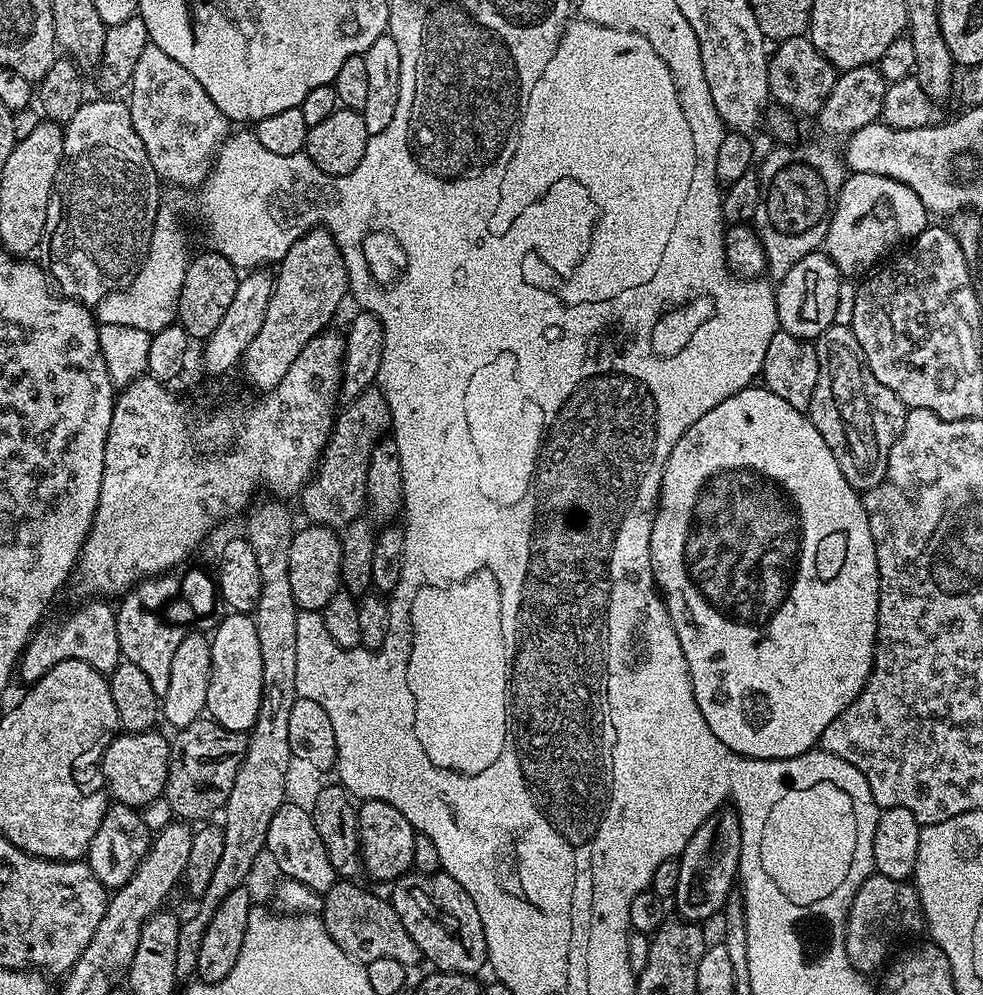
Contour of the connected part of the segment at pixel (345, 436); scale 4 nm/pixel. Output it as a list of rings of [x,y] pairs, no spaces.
[[[373,386],[347,401],[346,407],[348,409],[345,412],[343,409],[332,425],[328,445],[324,447],[312,479],[298,496],[313,525],[333,530],[343,530],[352,521],[361,519],[368,498],[366,470],[370,466],[370,454],[374,454],[374,446],[389,435],[392,427],[390,406],[379,387]]]

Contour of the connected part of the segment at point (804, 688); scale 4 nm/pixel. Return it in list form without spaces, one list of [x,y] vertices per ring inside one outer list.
[[[749,386],[738,394],[718,402],[710,414],[702,414],[672,448],[660,483],[660,502],[650,530],[650,558],[656,587],[670,614],[670,622],[678,634],[682,654],[688,663],[694,698],[706,726],[730,750],[749,760],[785,760],[811,752],[817,747],[830,722],[858,698],[876,656],[876,627],[880,601],[880,575],[874,538],[864,509],[861,493],[846,482],[838,466],[838,458],[826,446],[826,438],[818,434],[811,419],[790,402],[778,398],[768,388]]]

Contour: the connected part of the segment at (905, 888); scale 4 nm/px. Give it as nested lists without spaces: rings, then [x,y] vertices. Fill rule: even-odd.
[[[879,874],[870,875],[866,882],[862,882],[858,894],[854,894],[854,902],[848,911],[848,957],[855,968],[865,974],[872,974],[875,968],[885,967],[886,961],[893,955],[892,947],[903,936],[908,936],[911,932],[923,933],[925,928],[920,895],[908,880],[895,880]]]

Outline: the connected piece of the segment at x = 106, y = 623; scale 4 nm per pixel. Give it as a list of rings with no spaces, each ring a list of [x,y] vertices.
[[[88,602],[85,608],[68,616],[57,628],[41,627],[28,642],[18,661],[18,676],[31,686],[45,676],[58,662],[77,660],[94,666],[94,670],[111,674],[122,663],[118,626],[116,625],[116,608],[108,602]]]

